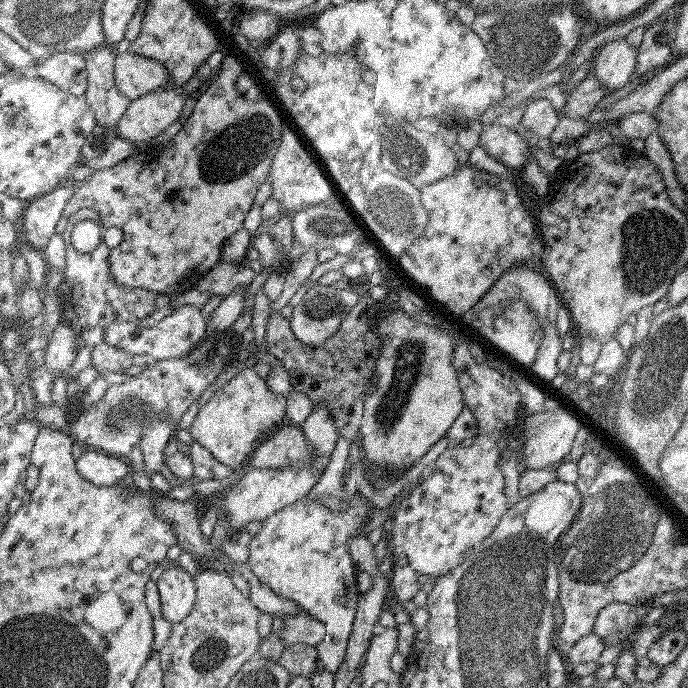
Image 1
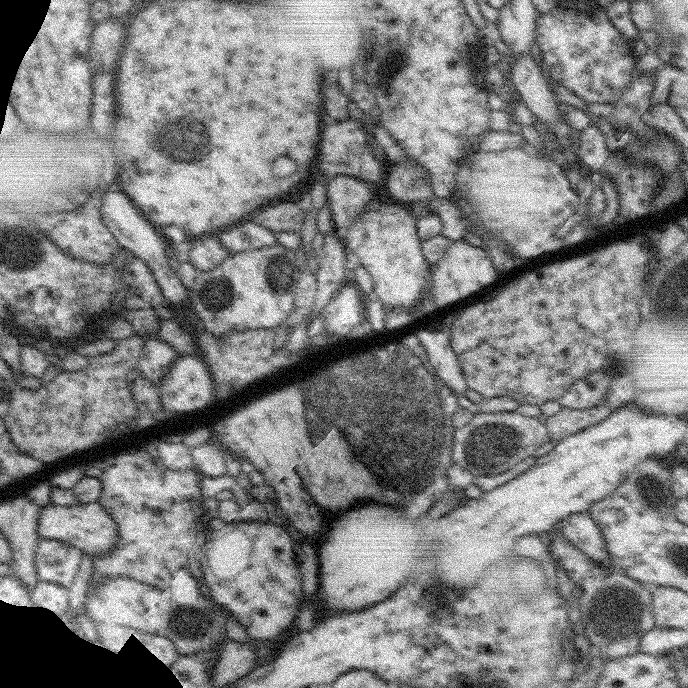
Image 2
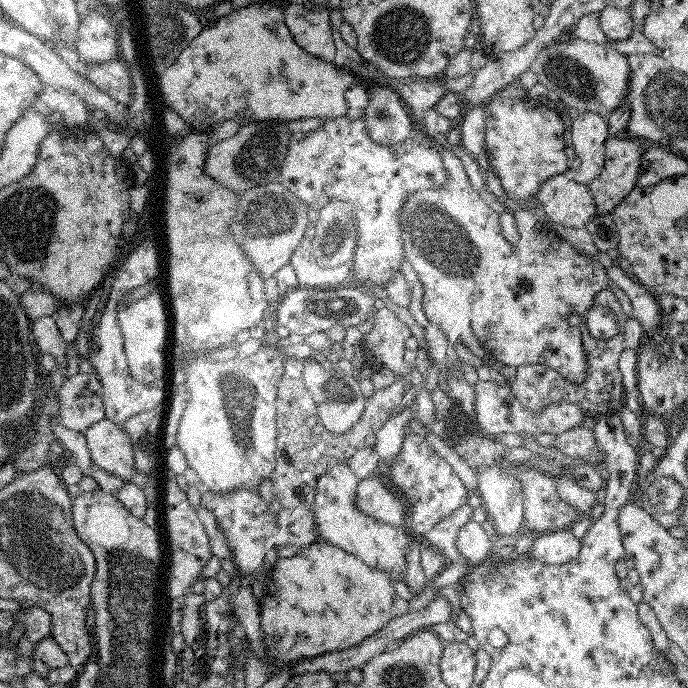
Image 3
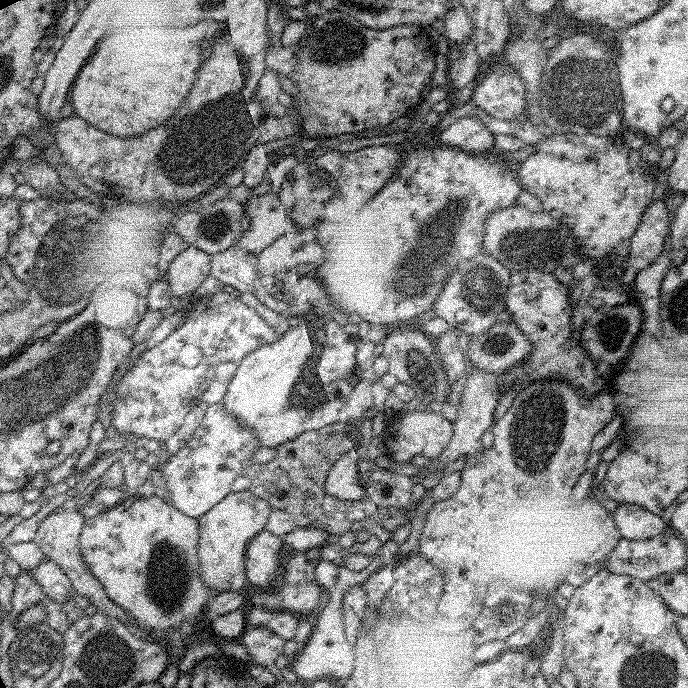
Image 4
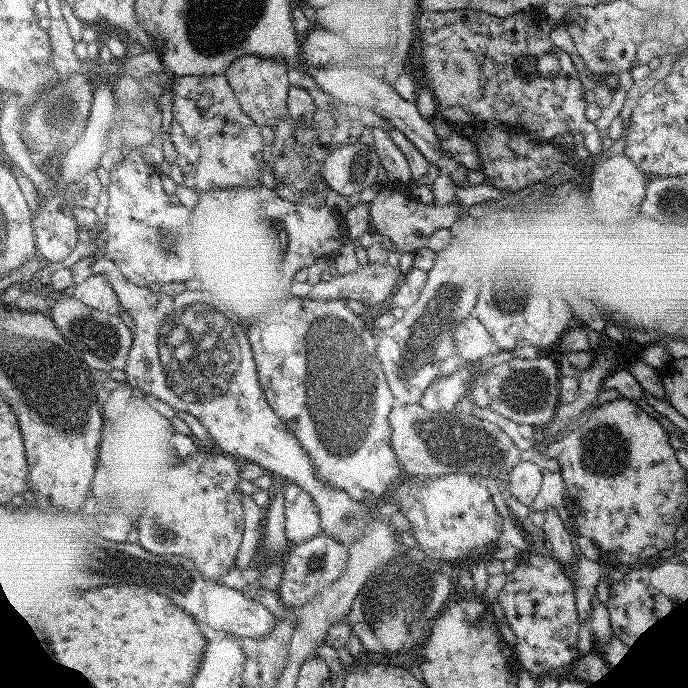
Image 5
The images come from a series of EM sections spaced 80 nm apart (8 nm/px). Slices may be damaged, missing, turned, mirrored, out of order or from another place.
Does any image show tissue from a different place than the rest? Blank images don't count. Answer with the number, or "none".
2

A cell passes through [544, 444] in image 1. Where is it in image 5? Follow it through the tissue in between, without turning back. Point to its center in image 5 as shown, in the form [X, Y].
[96, 290]

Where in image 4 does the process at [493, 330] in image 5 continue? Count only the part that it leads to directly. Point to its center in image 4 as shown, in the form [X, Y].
[512, 496]

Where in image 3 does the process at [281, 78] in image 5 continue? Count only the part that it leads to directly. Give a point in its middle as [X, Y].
[384, 547]

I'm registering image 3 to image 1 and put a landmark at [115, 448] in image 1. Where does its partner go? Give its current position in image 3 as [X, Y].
[543, 530]

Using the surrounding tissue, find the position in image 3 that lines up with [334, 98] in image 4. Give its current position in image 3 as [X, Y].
[75, 242]

